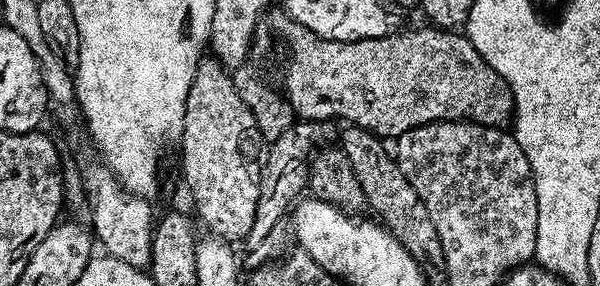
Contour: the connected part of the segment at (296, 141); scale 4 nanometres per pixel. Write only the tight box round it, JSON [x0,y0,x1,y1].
[246,121,336,247]

